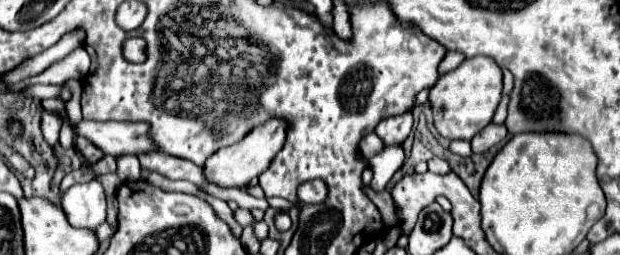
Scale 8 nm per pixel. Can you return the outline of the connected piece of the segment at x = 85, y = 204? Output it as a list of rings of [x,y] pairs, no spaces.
[[[96,180],[76,184],[62,196],[62,208],[72,226],[96,230],[106,220],[104,190]]]

